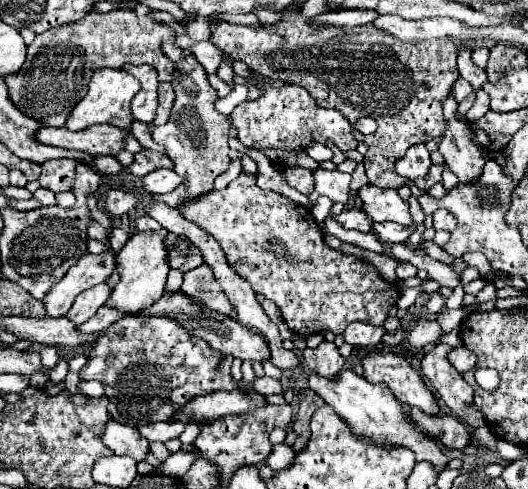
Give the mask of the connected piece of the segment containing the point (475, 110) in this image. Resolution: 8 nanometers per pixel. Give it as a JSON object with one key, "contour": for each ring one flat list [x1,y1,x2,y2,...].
{"contour":[[476,91,476,101,472,109,466,113,466,121,476,121,478,117,484,117,490,111,490,99,484,91]]}

